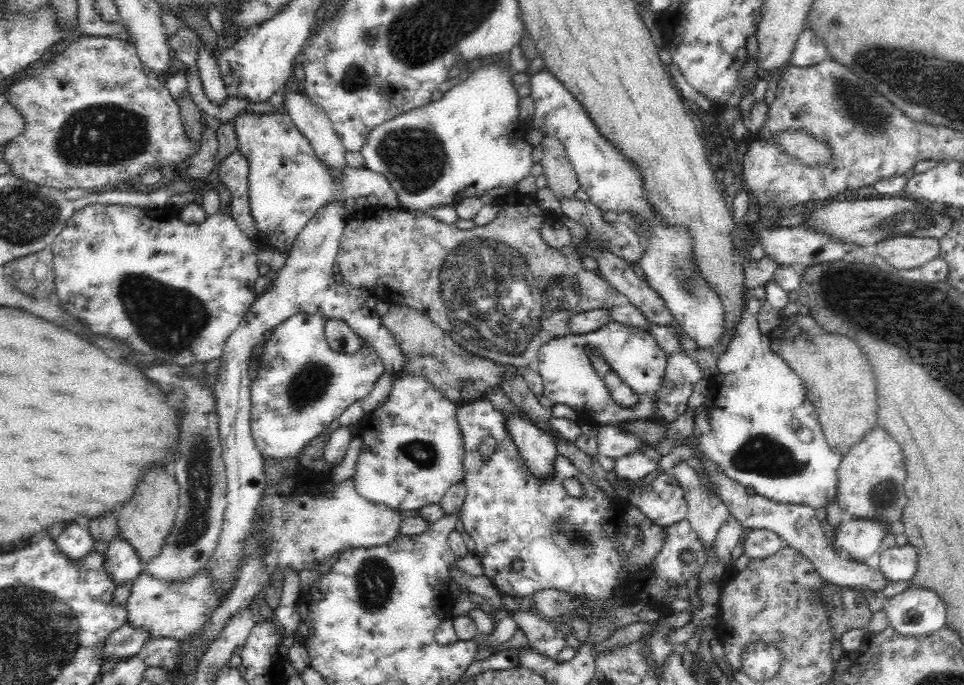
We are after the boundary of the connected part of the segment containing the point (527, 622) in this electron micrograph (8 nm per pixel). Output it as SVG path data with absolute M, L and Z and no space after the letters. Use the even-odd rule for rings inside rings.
M512 612L509 616L526 635L528 647L542 655L556 659L571 642L562 632L554 628L554 624L537 618L531 612Z

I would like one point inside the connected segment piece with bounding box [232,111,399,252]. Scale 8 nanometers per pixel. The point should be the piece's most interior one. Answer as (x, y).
(287, 184)

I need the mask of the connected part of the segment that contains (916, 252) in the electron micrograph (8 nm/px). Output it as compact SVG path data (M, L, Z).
M900 236L876 245L877 253L894 268L918 268L939 256L939 241L932 238Z

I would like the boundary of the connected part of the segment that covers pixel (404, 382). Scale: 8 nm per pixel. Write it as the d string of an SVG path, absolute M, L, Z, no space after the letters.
M422 376L396 377L388 400L370 416L364 415L356 427L363 440L353 474L360 496L394 511L420 510L442 500L450 486L463 480L464 439L457 421L457 408L440 395Z

